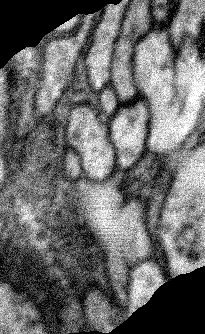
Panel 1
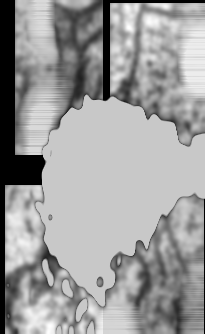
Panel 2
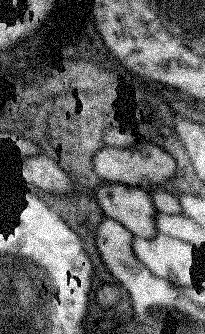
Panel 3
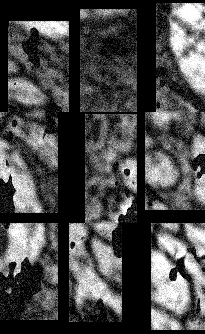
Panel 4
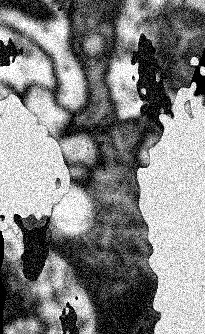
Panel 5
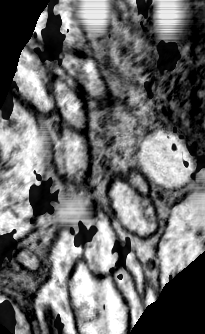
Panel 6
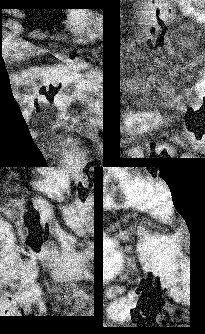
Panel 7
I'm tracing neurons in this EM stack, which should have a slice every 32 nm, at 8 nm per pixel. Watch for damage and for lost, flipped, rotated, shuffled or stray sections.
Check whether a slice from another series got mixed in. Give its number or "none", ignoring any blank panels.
2

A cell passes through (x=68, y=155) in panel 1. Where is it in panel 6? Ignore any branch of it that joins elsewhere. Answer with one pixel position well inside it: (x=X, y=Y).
(x=141, y=185)

